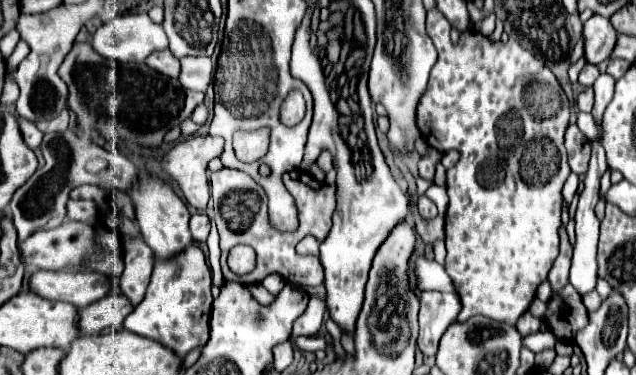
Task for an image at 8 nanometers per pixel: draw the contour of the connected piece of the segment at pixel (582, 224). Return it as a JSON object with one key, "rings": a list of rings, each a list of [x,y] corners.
{"rings":[[[592,141],[592,159],[590,159],[590,169],[586,173],[586,179],[584,179],[584,191],[580,193],[580,201],[578,201],[578,209],[576,209],[576,245],[574,245],[574,257],[572,257],[572,269],[570,269],[570,285],[580,293],[588,293],[594,289],[596,285],[596,271],[598,271],[598,265],[596,265],[596,245],[598,245],[598,227],[600,227],[600,221],[596,219],[594,215],[594,207],[598,203],[598,189],[600,189],[600,177],[604,175],[604,171],[608,169],[606,165],[606,157],[604,157],[604,151],[602,151],[602,145],[598,145],[596,141]]]}

